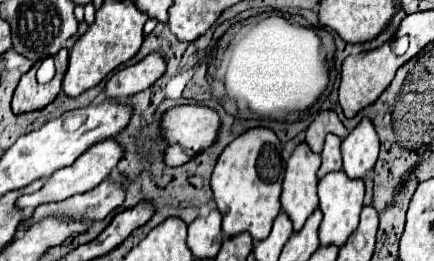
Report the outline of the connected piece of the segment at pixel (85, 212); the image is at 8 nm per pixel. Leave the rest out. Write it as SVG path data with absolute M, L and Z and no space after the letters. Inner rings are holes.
M106 178L100 186L90 190L88 194L76 194L74 198L68 198L66 202L50 204L50 206L38 206L32 212L32 218L26 222L26 226L38 222L38 218L44 218L46 214L74 214L76 218L90 218L90 220L104 220L112 210L122 206L126 196L124 182Z

